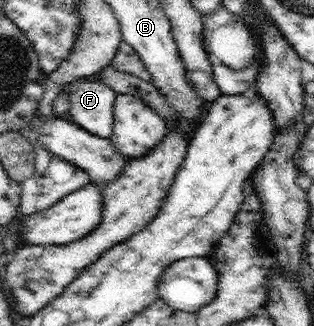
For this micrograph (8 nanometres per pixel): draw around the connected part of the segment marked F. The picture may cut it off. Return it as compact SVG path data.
M77 78L63 86L69 91L69 116L72 122L105 137L113 134L114 102L117 94L102 80Z

